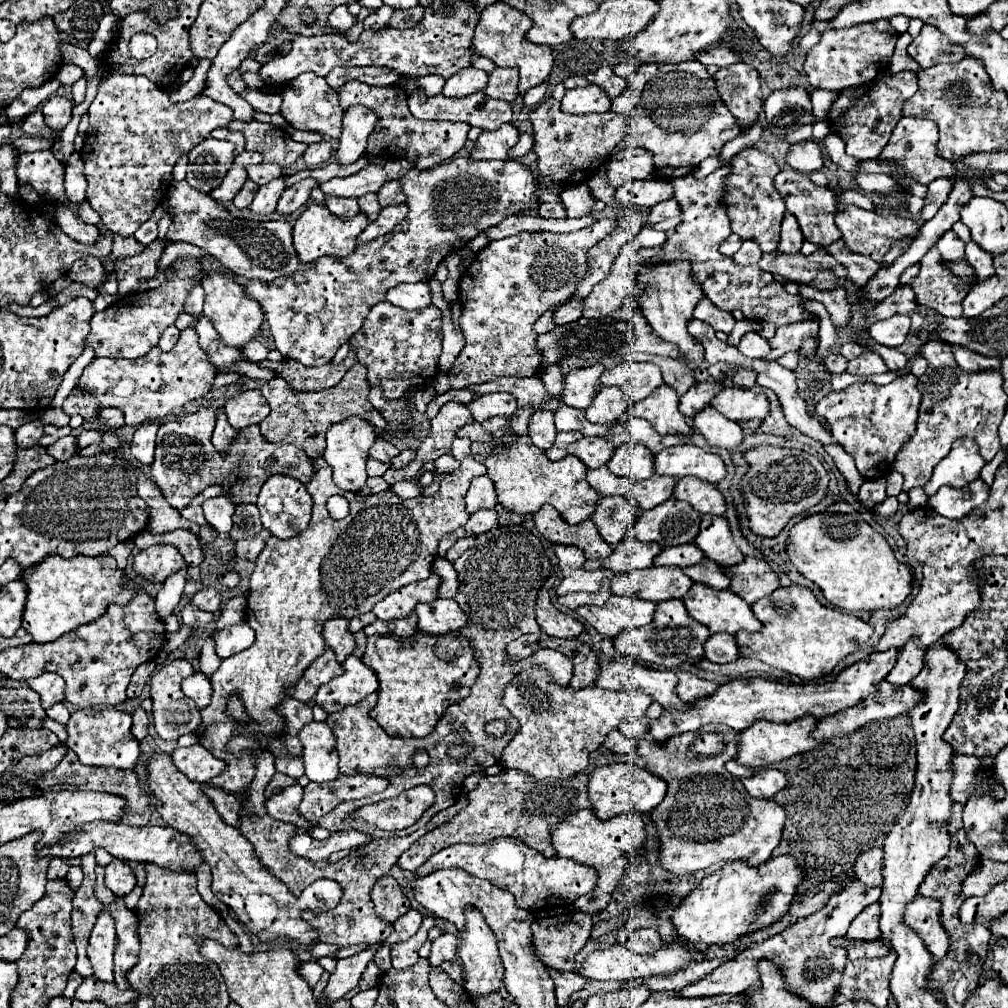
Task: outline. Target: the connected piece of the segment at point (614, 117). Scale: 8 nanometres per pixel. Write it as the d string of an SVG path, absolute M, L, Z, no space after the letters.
M554 97L540 101L528 115L534 129L534 151L538 155L540 175L552 177L556 183L584 183L588 181L612 155L614 147L626 135L626 119L618 113L588 113L568 115L560 111L560 103Z

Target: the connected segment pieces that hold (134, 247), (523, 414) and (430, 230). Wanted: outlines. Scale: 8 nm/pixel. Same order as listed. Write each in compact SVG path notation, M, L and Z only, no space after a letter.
M112 235L114 237L114 247L112 247L110 255L106 257L102 264L108 273L113 272L113 265L118 259L124 259L124 257L132 257L132 255L138 255L144 245L140 245L134 237L120 237L120 235Z
M518 409L518 411L516 411L516 419L512 421L512 429L514 429L514 433L518 433L518 431L526 433L526 429L528 429L528 421L530 421L532 413L534 413L534 411L530 411L530 409Z
M456 157L444 165L420 171L410 169L402 179L398 179L404 193L408 195L408 217L404 223L398 223L394 231L388 235L382 235L380 239L374 239L366 245L360 245L352 255L348 257L322 257L316 261L316 265L304 273L294 273L290 277L278 277L270 283L262 281L246 281L244 289L250 297L254 297L262 311L266 313L266 319L270 323L270 331L276 343L276 349L288 357L296 359L302 365L324 365L330 363L340 345L348 343L348 339L358 331L358 327L364 323L368 311L380 303L386 301L386 291L400 285L400 283L418 283L418 281L430 281L434 277L434 271L438 263L456 253L460 245L464 247L470 239L474 239L480 231L498 225L502 219L518 213L526 213L534 207L538 207L540 199L536 195L538 183L532 177L530 169L518 161L476 161L470 157Z

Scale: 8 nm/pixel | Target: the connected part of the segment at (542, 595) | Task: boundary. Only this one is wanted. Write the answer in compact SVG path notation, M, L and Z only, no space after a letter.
M548 579L548 583L540 589L538 593L538 601L536 601L536 619L540 629L550 635L550 637L560 637L560 639L574 639L584 631L584 625L580 621L576 621L574 617L568 617L566 613L558 611L552 605L550 599L550 591L554 587L556 579Z

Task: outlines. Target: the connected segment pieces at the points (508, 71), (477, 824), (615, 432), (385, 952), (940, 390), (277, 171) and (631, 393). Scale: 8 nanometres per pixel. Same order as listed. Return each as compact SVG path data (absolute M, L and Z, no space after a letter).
M496 67L490 73L490 81L488 81L484 93L488 93L494 99L514 101L520 93L518 91L518 71L516 71L516 67L506 67L506 69Z
M504 769L494 777L492 775L482 777L478 787L470 791L468 805L450 823L444 823L434 831L430 831L428 835L422 835L408 851L402 853L398 867L406 871L414 871L426 859L438 853L444 845L452 845L452 843L480 845L496 837L520 839L522 843L530 845L544 857L554 857L556 851L550 843L550 829L554 827L554 823L562 821L564 815L572 815L584 807L590 807L586 785L588 785L586 773L578 773L558 781L538 781L532 779L532 775L524 775L524 771Z
M630 417L626 421L618 421L606 439L612 441L616 447L624 443L642 443L644 447L652 449L652 453L658 453L666 447L688 443L690 437L692 433L690 435L660 435L644 419Z
M380 945L380 949L374 953L374 963L382 969L382 971L388 971L392 965L390 965L390 947L388 945Z
M928 339L922 345L922 357L928 361L928 369L922 377L918 377L922 405L916 421L916 433L912 439L908 439L908 443L904 443L894 461L894 469L904 477L904 491L910 491L912 487L924 487L934 467L948 455L952 443L960 437L974 439L980 447L980 455L986 461L992 461L1000 451L998 425L1006 411L1006 393L1002 389L1004 379L1000 371L960 371L952 349L948 343L940 343L940 339Z
M260 163L260 165L248 167L248 177L250 177L254 183L258 183L258 185L266 185L266 183L270 183L272 179L282 177L282 175L284 175L284 173L282 173L282 167L280 167L280 165L264 165L264 163Z
M624 361L612 369L606 369L600 375L600 383L620 387L634 403L638 403L646 399L664 381L662 381L658 365Z

